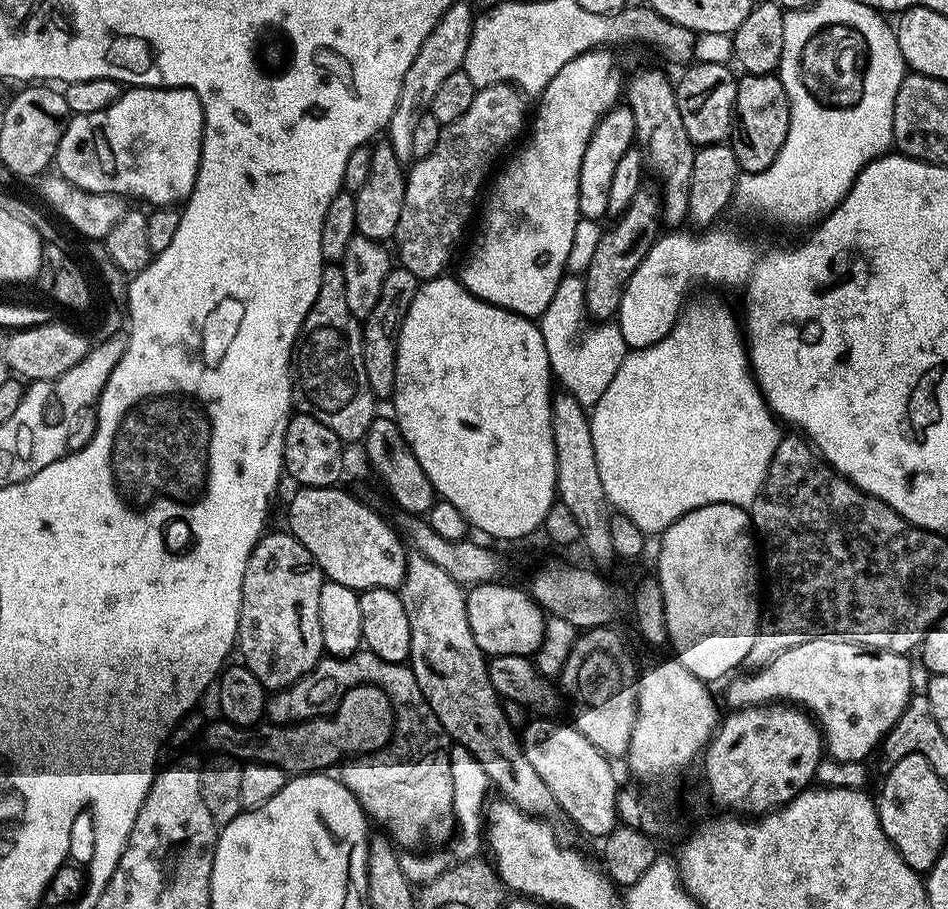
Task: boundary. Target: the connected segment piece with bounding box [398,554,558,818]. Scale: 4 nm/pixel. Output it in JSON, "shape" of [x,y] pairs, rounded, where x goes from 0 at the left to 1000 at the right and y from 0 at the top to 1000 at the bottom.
{"shape":[[[435,609],[420,650],[424,667],[428,667],[428,680],[432,680],[432,734],[464,799],[508,840],[531,879],[546,887],[556,898],[588,897],[584,873],[580,873],[576,860],[559,843],[550,811],[545,802],[544,805],[540,802],[530,768],[517,750],[515,726],[496,693],[491,648],[466,623],[458,623],[454,614]]]}

